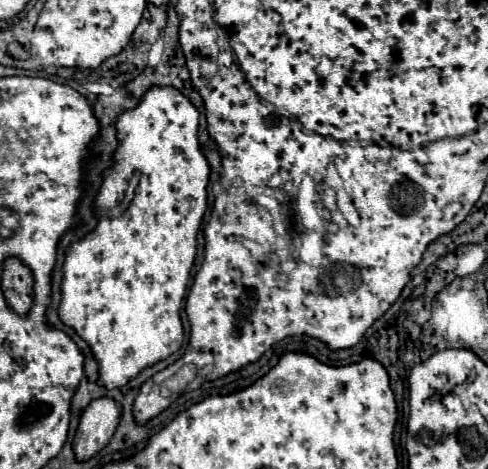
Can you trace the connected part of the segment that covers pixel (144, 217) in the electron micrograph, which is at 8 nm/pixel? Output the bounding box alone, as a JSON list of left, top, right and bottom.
[59,86,211,390]

